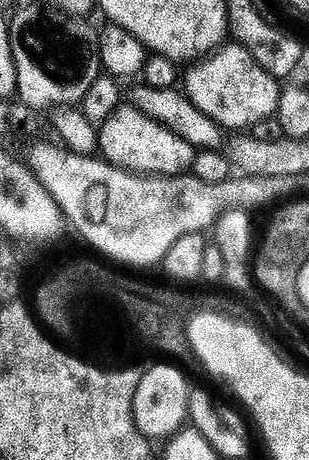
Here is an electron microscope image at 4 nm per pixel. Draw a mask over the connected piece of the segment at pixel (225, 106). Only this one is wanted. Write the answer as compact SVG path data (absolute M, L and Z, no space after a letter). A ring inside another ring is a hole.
M225 44L215 53L193 64L186 73L186 96L210 119L214 119L225 130L251 130L262 119L273 116L278 107L282 89L276 78L269 75L242 46Z

